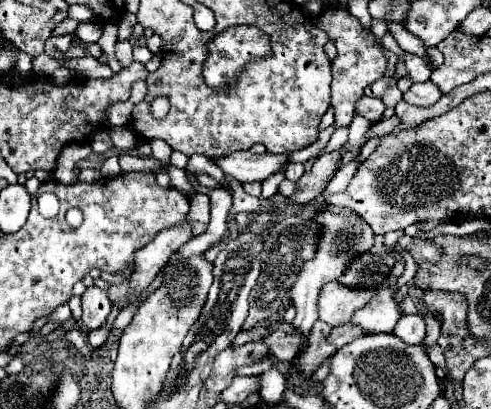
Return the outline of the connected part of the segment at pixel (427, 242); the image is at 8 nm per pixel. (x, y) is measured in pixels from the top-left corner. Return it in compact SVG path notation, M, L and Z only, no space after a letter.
M404 235L398 245L404 249L404 253L408 253L416 263L418 259L426 259L432 263L438 263L438 255L442 253L442 247L434 247L432 239L414 239Z

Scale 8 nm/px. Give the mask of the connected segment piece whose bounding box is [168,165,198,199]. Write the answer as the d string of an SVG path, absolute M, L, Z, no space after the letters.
M170 165L170 187L174 187L174 189L178 189L178 191L182 191L188 199L192 199L194 195L198 195L196 193L196 189L190 185L190 181L188 181L188 177L186 177L186 171L184 169L178 169L178 167L172 167Z

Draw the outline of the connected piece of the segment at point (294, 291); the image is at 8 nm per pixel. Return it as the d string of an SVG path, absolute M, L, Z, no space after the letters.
M320 211L316 217L314 217L322 229L320 229L320 243L318 243L318 253L312 261L306 261L294 287L290 289L290 295L292 295L292 301L294 301L294 307L296 307L296 317L292 321L292 327L300 333L300 339L308 339L308 333L314 325L314 321L318 319L318 313L316 313L316 299L318 299L318 291L324 283L328 281L336 281L342 271L346 269L346 265L358 255L358 253L364 253L364 251L370 251L372 243L374 243L374 233L370 229L370 225L360 219L358 215L352 215L352 217L340 217L340 215L332 215L328 211Z

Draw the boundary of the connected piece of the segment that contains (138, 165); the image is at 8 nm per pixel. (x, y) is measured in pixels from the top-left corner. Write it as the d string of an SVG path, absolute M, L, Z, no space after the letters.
M122 153L122 155L120 155L120 169L122 169L122 173L146 171L146 169L144 169L144 157L134 157L134 155L130 155L130 153Z

